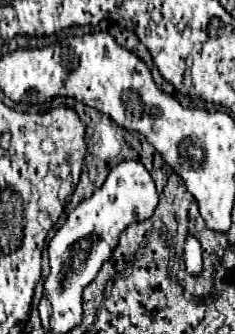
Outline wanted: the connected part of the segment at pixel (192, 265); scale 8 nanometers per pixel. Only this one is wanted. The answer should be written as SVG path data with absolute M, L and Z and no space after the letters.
M187 234L185 246L183 246L183 264L185 264L187 274L201 276L201 270L203 270L203 256L201 254L203 254L203 250L201 250L199 240L193 234Z

